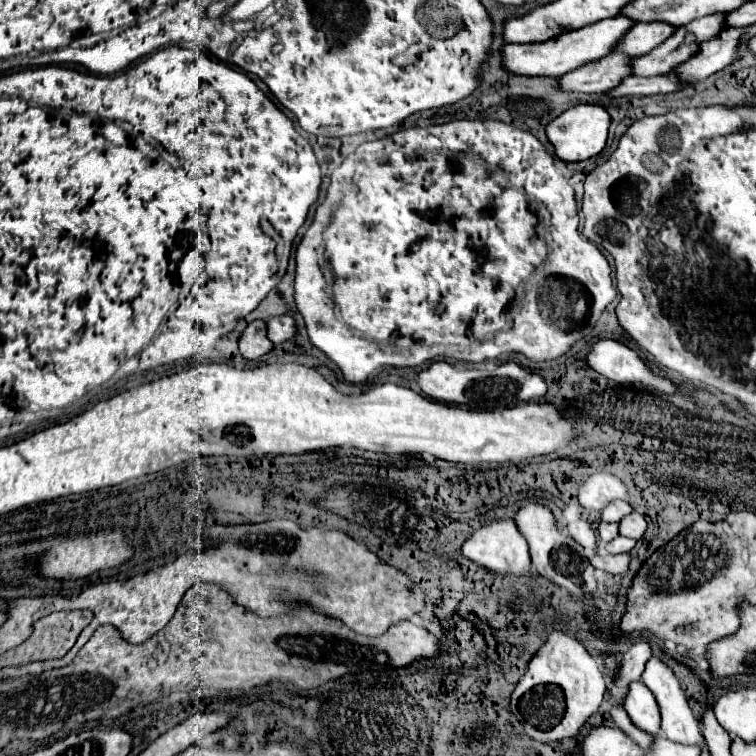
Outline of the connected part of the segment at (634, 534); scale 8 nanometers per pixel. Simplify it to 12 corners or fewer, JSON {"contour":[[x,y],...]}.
{"contour":[[635,511],[619,523],[619,535],[641,539],[647,521]]}

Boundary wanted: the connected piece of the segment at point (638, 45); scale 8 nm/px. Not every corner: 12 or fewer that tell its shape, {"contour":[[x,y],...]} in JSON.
{"contour":[[637,23],[619,41],[629,57],[647,55],[669,39],[675,25]]}

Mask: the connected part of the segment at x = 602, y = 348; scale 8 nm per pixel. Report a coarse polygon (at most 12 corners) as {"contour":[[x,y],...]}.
{"contour":[[613,339],[593,345],[589,367],[615,383],[673,393],[641,357]]}

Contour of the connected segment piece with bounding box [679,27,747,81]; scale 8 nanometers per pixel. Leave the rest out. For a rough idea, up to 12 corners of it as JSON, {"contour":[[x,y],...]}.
{"contour":[[747,27],[725,29],[689,63],[679,65],[695,81],[735,61]]}

